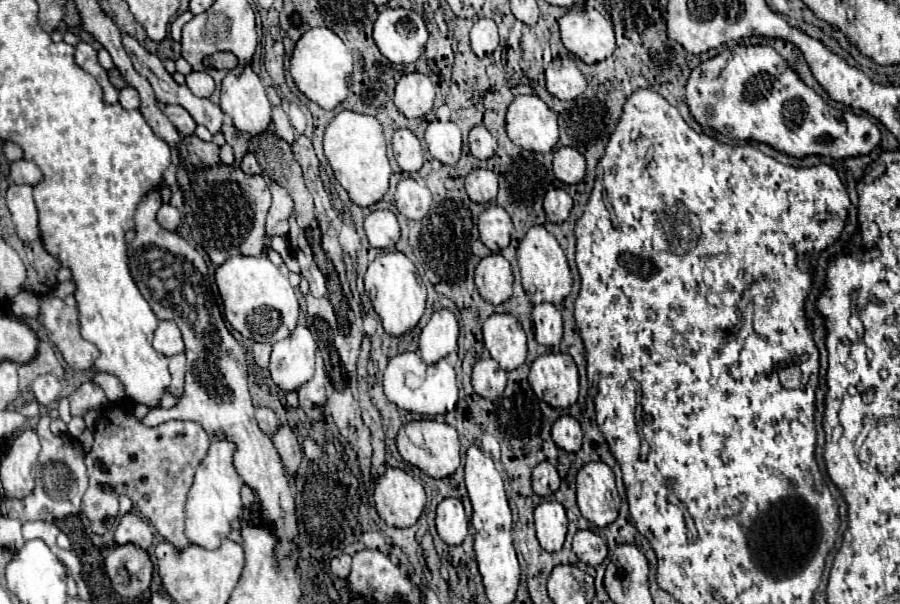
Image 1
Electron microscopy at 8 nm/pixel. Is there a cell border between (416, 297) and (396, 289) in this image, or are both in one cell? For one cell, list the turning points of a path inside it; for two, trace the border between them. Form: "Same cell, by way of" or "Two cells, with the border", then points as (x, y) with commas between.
Same cell, by way of (404, 299)

